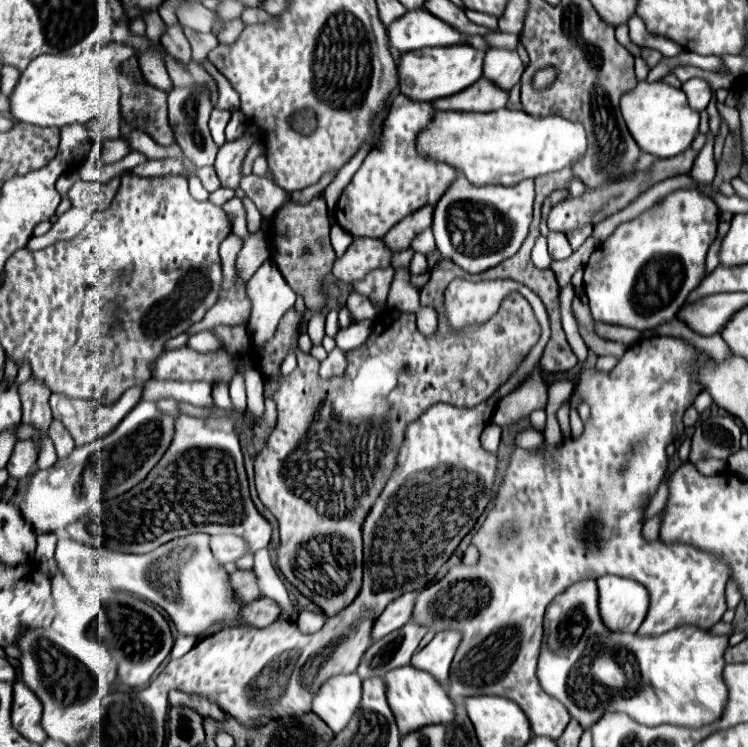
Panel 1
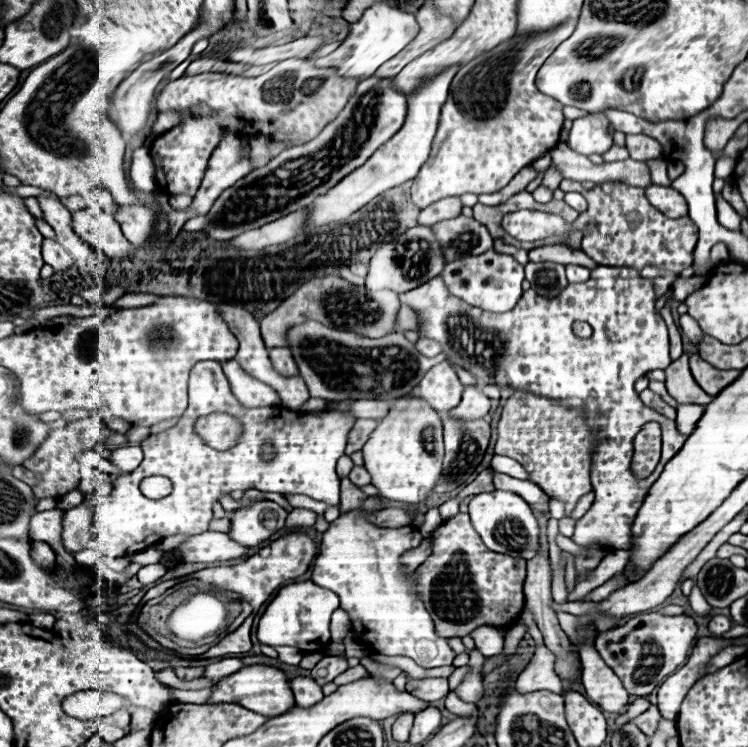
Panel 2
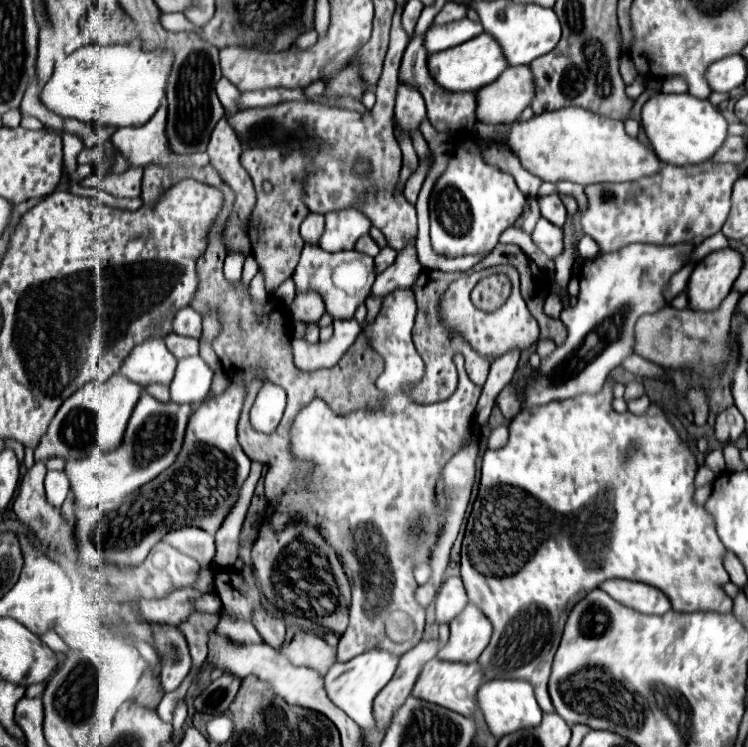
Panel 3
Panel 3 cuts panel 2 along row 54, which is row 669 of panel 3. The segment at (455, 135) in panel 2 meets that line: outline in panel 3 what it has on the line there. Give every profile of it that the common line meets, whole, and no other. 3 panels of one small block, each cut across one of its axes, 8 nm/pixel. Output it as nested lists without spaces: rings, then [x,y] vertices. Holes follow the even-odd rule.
[[[582,394],[574,400],[562,400],[552,402],[540,408],[532,408],[532,412],[520,412],[512,424],[510,424],[510,442],[500,450],[486,450],[482,460],[482,480],[480,480],[480,492],[478,500],[474,502],[472,514],[468,518],[466,536],[462,542],[462,580],[466,586],[469,603],[477,605],[486,617],[492,622],[492,640],[488,642],[488,648],[478,658],[480,670],[484,672],[484,680],[492,678],[512,678],[512,680],[528,680],[534,686],[536,700],[542,708],[542,712],[554,712],[550,696],[548,696],[548,674],[552,666],[554,652],[560,642],[560,632],[566,622],[566,614],[584,594],[598,588],[608,578],[624,578],[624,580],[636,580],[646,582],[650,586],[660,588],[670,598],[672,610],[678,612],[730,612],[732,610],[732,598],[724,592],[724,584],[730,580],[726,568],[724,568],[724,544],[720,544],[720,538],[714,530],[712,516],[702,506],[696,506],[692,502],[694,496],[694,476],[696,476],[698,464],[692,454],[692,450],[680,440],[678,432],[672,428],[672,424],[666,420],[664,412],[658,406],[648,406],[648,410],[642,416],[636,416],[632,412],[618,414],[612,408],[612,394]],[[580,546],[588,546],[586,556],[582,558]]]

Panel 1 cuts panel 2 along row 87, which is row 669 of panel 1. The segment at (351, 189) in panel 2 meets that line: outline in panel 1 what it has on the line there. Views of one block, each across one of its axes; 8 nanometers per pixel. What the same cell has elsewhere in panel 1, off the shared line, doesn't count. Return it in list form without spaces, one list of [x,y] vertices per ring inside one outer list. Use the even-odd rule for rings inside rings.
[[[456,630],[438,632],[428,646],[424,646],[412,656],[412,666],[430,672],[432,676],[436,676],[436,680],[446,684],[452,658],[460,646],[460,636],[462,634]]]

